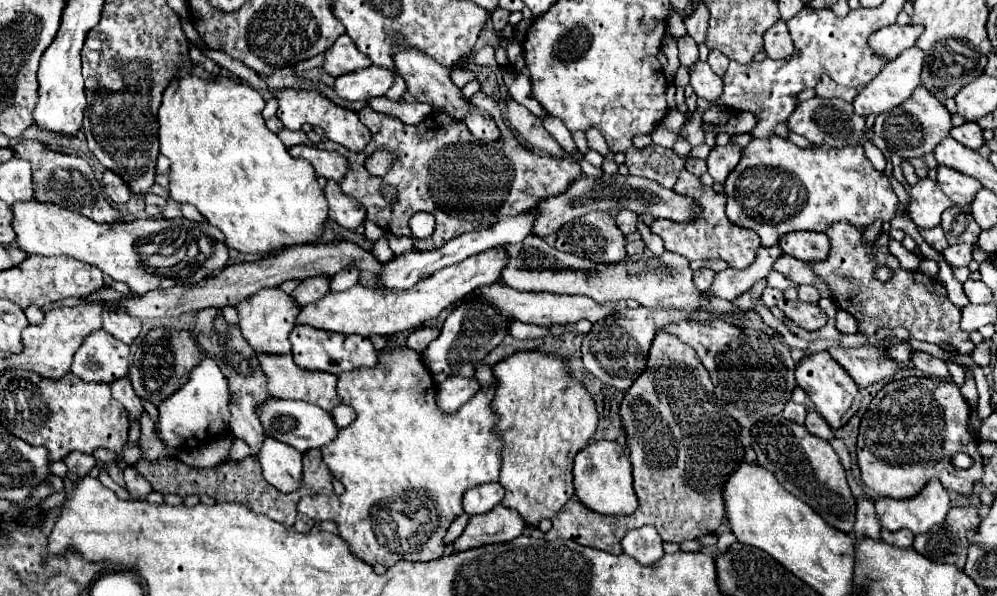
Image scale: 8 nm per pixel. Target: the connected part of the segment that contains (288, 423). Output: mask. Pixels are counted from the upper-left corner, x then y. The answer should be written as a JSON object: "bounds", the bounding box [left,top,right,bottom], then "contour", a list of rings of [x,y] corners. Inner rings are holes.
{"bounds":[259,400,339,452],"contour":[[[269,400],[261,406],[259,410],[263,430],[275,438],[281,440],[299,452],[307,452],[313,448],[323,448],[331,440],[335,440],[335,434],[339,432],[337,424],[333,422],[333,416],[329,412],[323,412],[323,408],[317,408],[313,404],[303,404],[303,402],[293,402],[293,400]]]}

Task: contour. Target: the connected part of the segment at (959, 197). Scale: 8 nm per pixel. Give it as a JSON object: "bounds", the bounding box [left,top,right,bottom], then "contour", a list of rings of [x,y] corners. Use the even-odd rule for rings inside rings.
{"bounds":[937,166,981,206],"contour":[[[945,166],[937,168],[937,184],[957,206],[969,206],[975,198],[975,192],[979,192],[981,188],[981,184],[975,178]]]}

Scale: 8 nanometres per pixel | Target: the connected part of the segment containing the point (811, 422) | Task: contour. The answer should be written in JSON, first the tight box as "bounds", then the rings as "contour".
{"bounds":[805,408,835,440],"contour":[[[809,408],[807,410],[807,420],[805,420],[805,428],[813,434],[813,436],[819,436],[819,438],[823,438],[823,440],[833,440],[835,436],[833,436],[833,432],[831,432],[831,428],[829,428],[829,424],[821,418],[821,414],[819,412],[815,412],[813,408]]]}

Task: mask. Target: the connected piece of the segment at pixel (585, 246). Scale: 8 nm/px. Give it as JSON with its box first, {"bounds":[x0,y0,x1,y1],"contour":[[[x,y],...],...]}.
{"bounds":[555,212,625,262],"contour":[[[589,212],[581,216],[579,220],[573,220],[571,224],[563,224],[563,228],[557,232],[555,248],[577,254],[581,258],[589,258],[593,262],[617,262],[625,260],[625,236],[617,228],[615,218],[609,212]]]}

